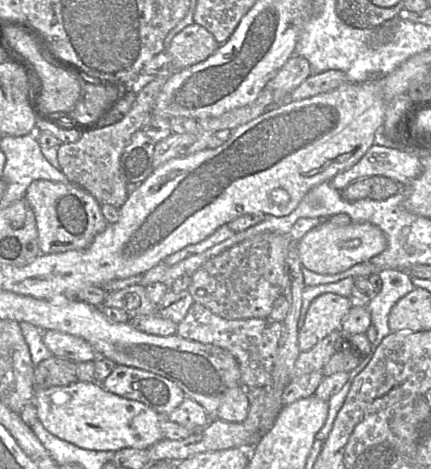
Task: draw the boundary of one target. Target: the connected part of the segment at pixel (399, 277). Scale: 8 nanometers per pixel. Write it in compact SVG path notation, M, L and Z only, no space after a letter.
M384 269L380 270L379 275L383 283L382 289L366 306L377 336L370 352L356 367L357 375L369 364L382 340L392 333L389 328L389 315L393 306L415 288L411 276L403 270Z

